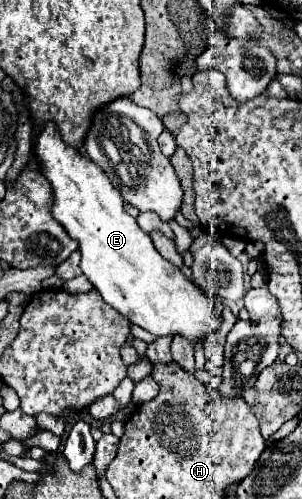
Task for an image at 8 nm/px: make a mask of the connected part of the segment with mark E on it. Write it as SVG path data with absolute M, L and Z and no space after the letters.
M44 123L42 129L32 139L32 157L52 187L52 215L78 241L82 253L80 269L102 299L156 337L182 335L198 343L216 333L220 323L214 317L212 299L192 281L186 281L182 271L156 251L150 235L126 213L124 197L116 191L106 171L64 143L56 123Z

